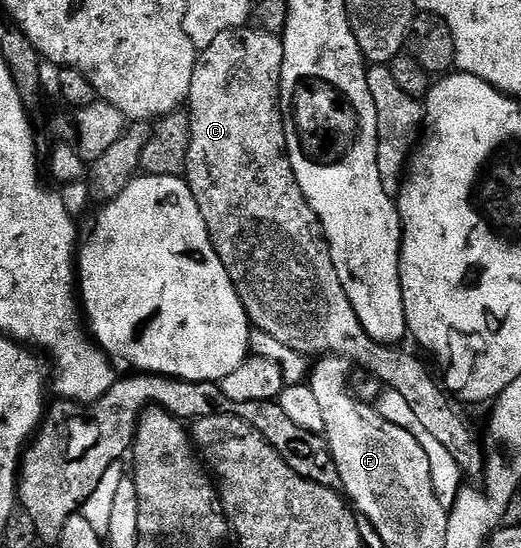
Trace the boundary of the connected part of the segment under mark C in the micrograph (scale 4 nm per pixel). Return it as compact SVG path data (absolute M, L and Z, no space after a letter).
M239 28L220 32L208 48L200 51L198 63L194 65L188 99L190 147L184 177L200 208L200 216L204 216L216 256L220 256L220 264L224 264L253 329L276 336L280 344L288 344L288 348L301 354L346 358L357 369L374 374L382 381L383 387L400 392L400 396L408 400L408 408L416 412L416 420L420 420L421 426L444 447L444 452L456 460L463 475L466 473L470 478L481 479L486 473L487 461L482 460L482 450L473 432L454 411L455 403L436 381L435 375L430 375L422 367L420 359L410 354L398 358L397 349L383 346L364 332L340 284L340 276L336 276L322 226L316 212L312 212L306 203L304 192L300 192L300 184L292 172L290 159L286 157L286 133L280 105L283 64L284 48L279 35Z

